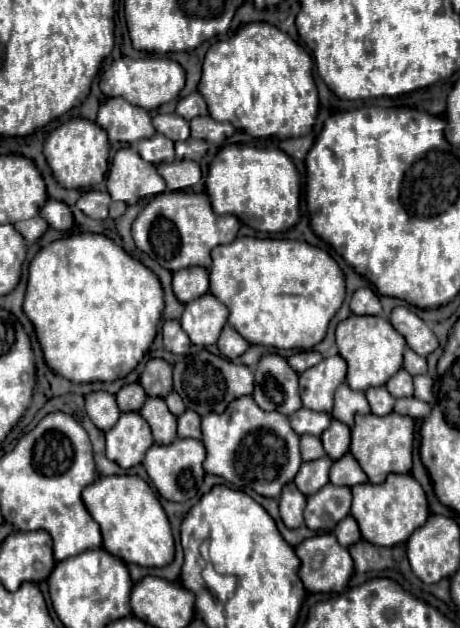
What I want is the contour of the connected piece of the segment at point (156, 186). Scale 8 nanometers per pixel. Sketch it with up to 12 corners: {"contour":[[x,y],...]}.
{"contour":[[134,148],[114,154],[112,200],[136,204],[162,194],[164,178]]}

